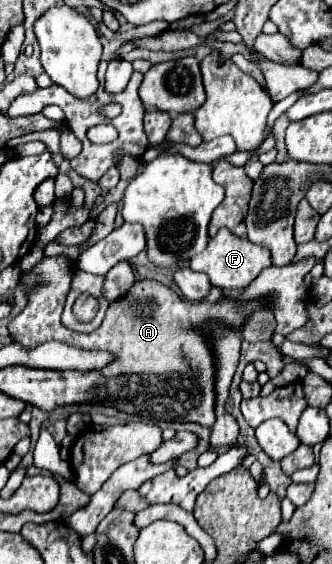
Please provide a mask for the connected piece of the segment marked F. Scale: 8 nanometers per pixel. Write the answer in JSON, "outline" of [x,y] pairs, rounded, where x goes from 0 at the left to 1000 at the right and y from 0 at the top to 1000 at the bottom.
{"outline":[[[669,404],[645,422],[633,422],[627,436],[602,450],[590,450],[590,457],[578,457],[572,465],[572,475],[584,482],[627,486],[639,507],[669,514],[741,511],[789,482],[789,475],[807,472],[819,472],[819,465],[813,465],[813,447],[795,436],[753,429],[747,422],[717,422],[687,404]]]}

